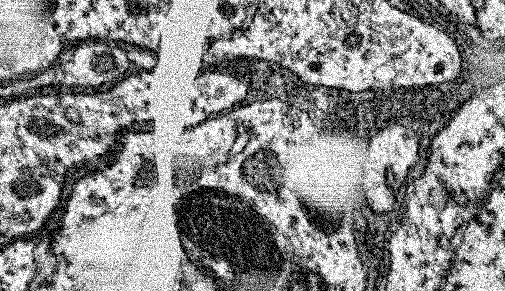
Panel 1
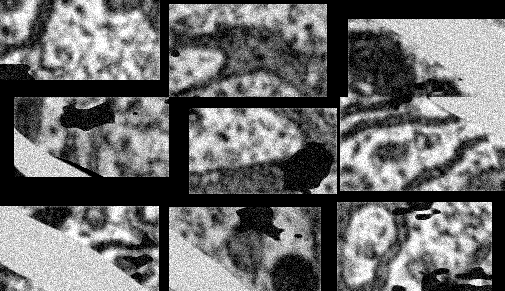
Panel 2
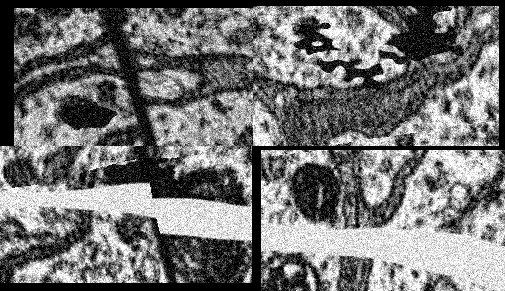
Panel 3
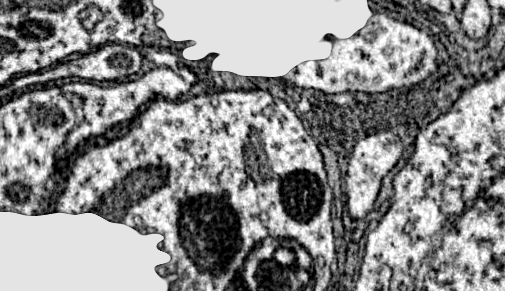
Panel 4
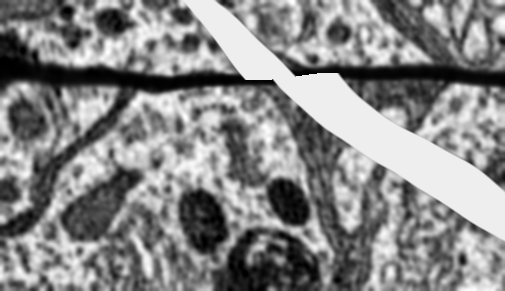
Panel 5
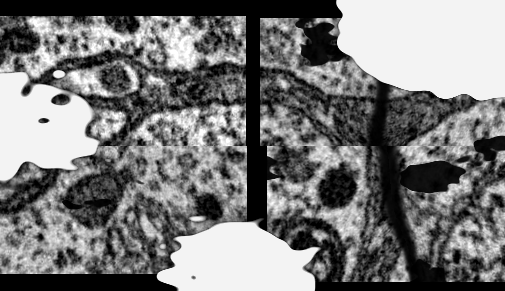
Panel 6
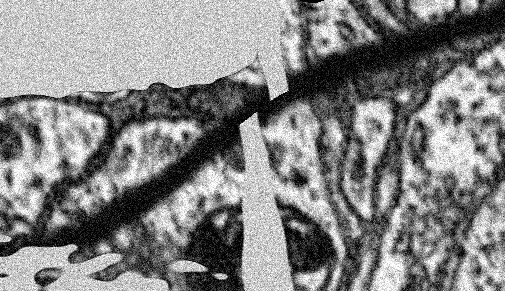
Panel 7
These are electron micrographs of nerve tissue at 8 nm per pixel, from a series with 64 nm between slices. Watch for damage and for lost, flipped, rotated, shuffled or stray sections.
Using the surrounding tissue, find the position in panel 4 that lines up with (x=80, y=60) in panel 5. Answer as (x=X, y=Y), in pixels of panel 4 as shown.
(x=97, y=34)

